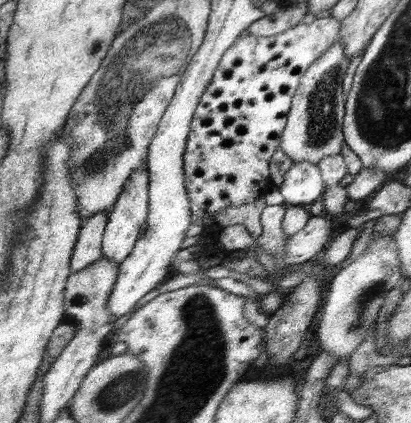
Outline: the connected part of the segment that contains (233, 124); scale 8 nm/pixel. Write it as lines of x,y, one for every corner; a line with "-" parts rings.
322,17
316,18
310,24
300,23
287,29
284,33
278,35
273,35
270,37
257,37
256,35
250,35
245,37
240,37
232,46
226,50
224,57
220,61
220,65
214,72
213,81
209,85
208,89
205,91
204,97
198,104
196,113
193,117
192,129
189,133
188,145
185,149
184,164
185,164
185,189
188,192
190,204
192,205
192,212
195,219
202,219
204,221
203,226
205,229
202,230
199,241
195,246
200,246
202,248
201,257
205,256
221,256
224,258
229,255
228,250
222,250
220,243
218,243
218,238
222,235
222,228
218,227
216,224
217,215
224,210
228,210
229,207
240,207
245,206
246,203
256,203
258,197
262,197
270,187
272,183
266,181
270,179
270,173
268,173
268,163
270,163
270,157
272,157
272,151
276,151
278,143
281,143
281,137
283,137
282,131
285,131
284,125
288,125
288,116
286,113
292,109
292,99
293,95
297,93
298,86
302,81
302,77
306,70
313,65
314,62
318,61
324,52
333,46
334,43
338,42
340,39
341,31
341,20
334,19
334,17

